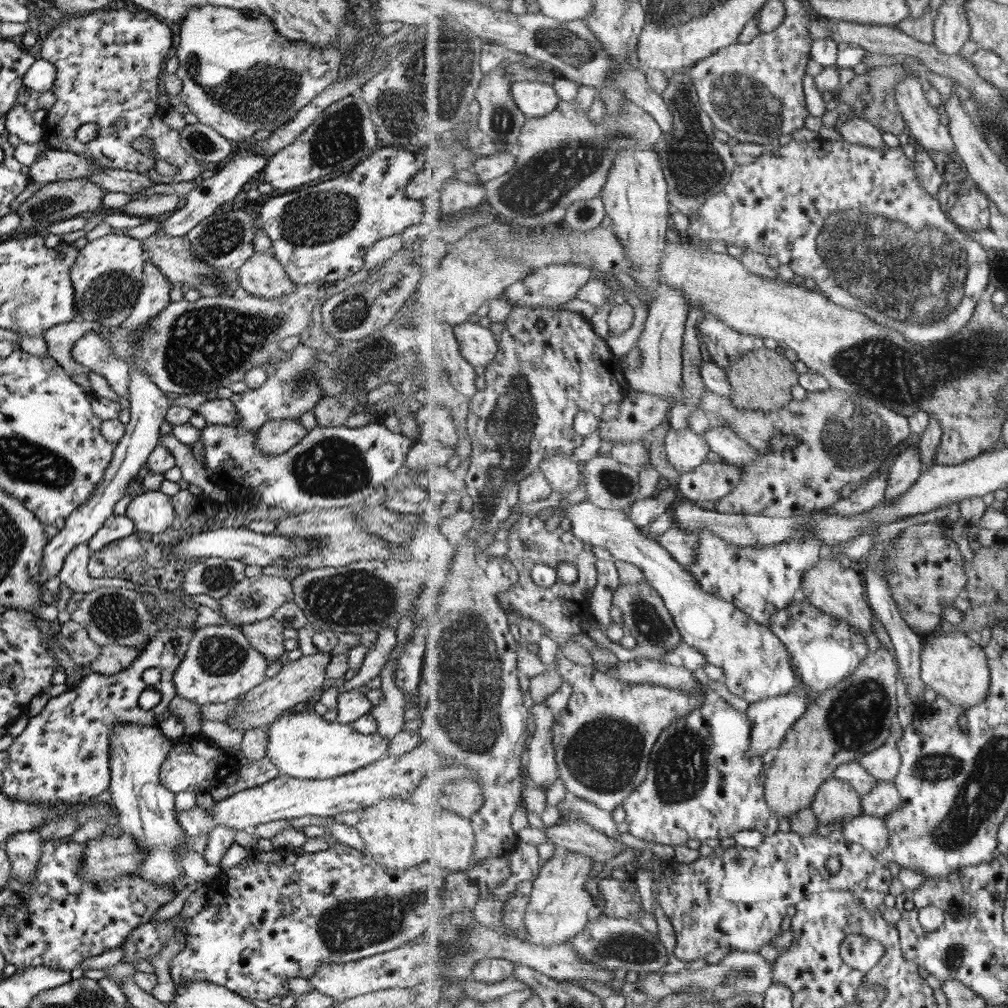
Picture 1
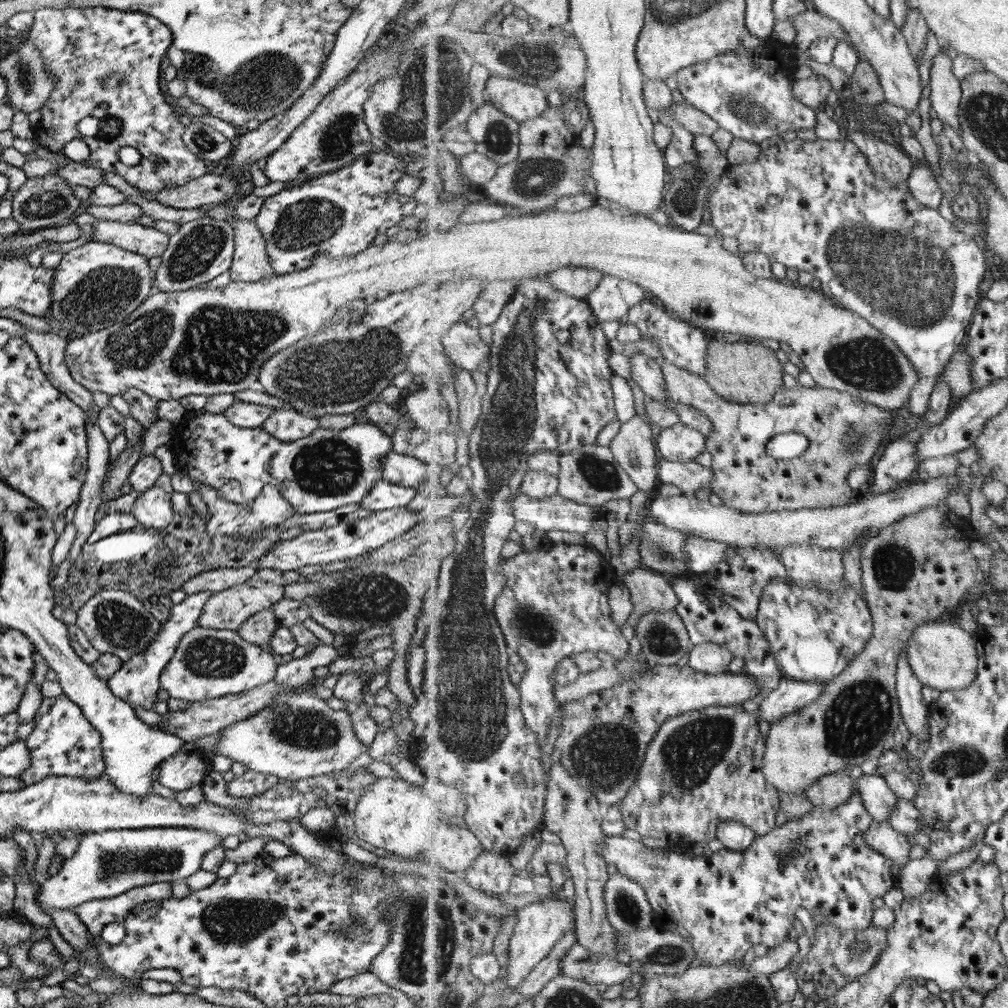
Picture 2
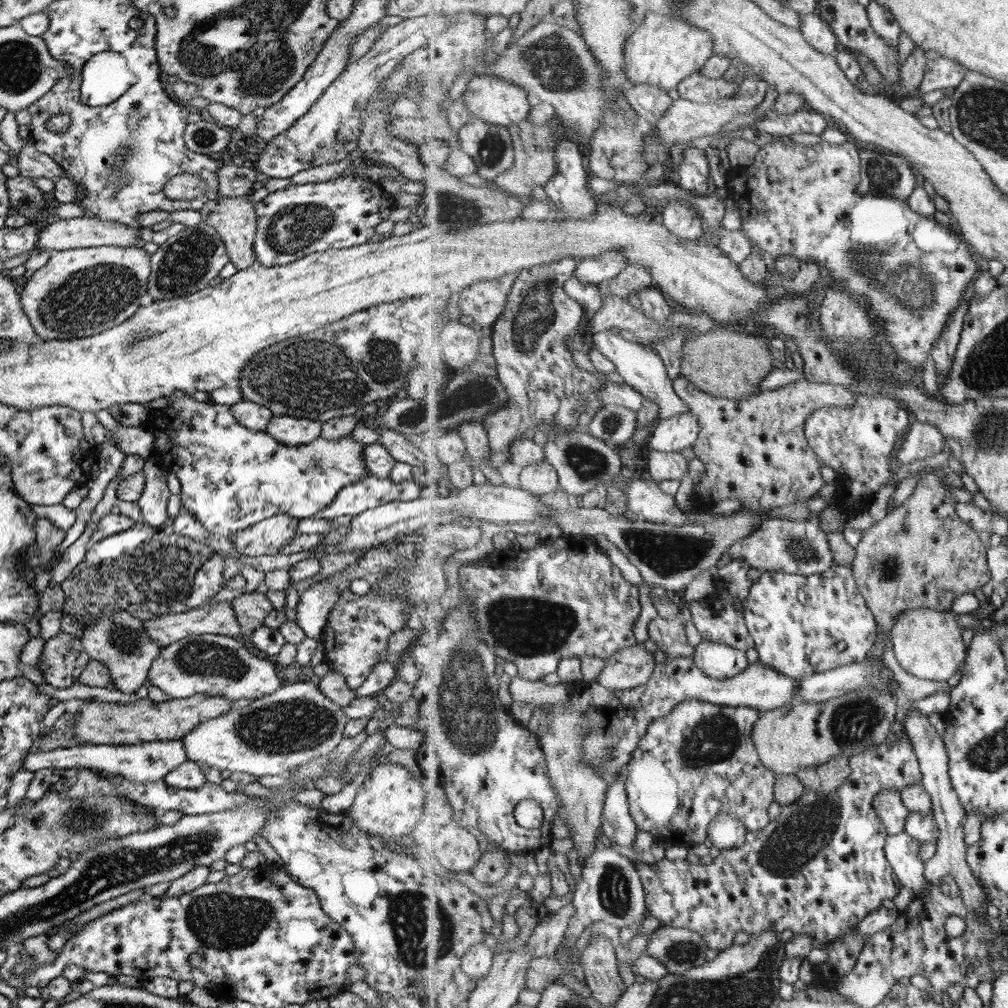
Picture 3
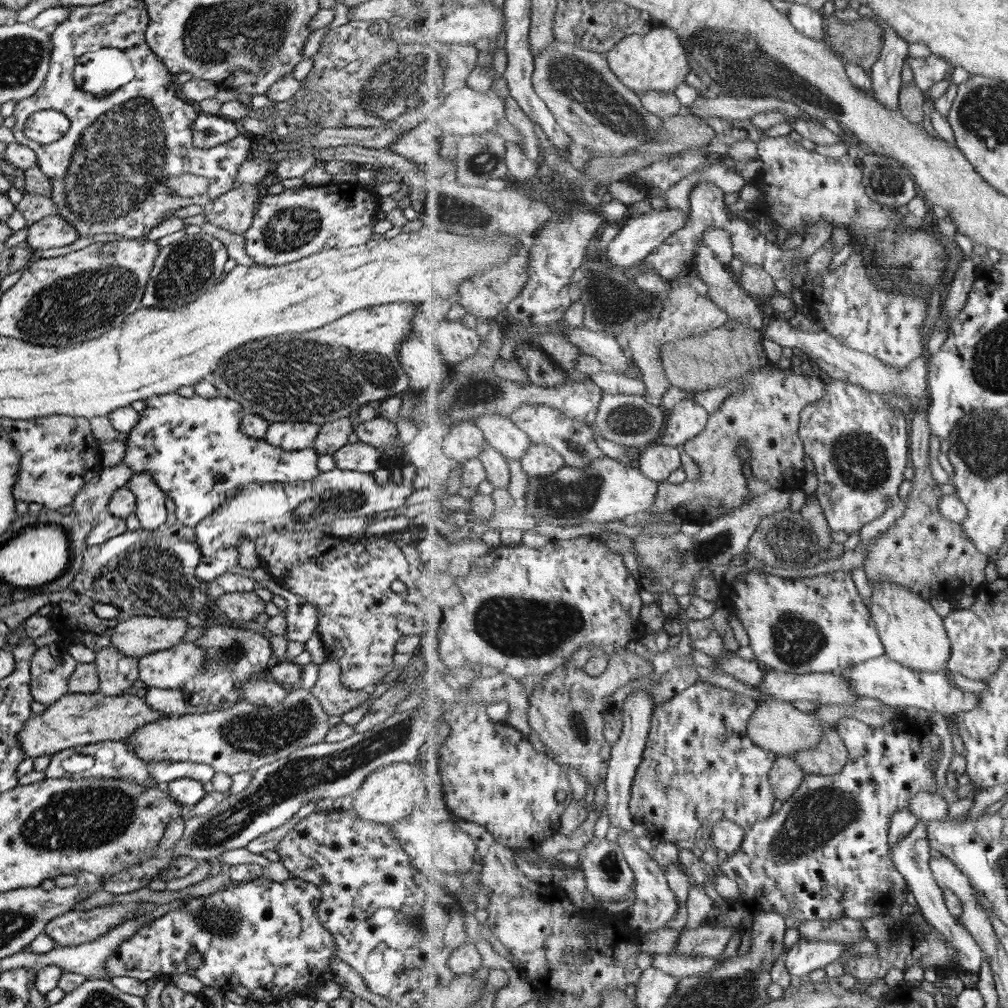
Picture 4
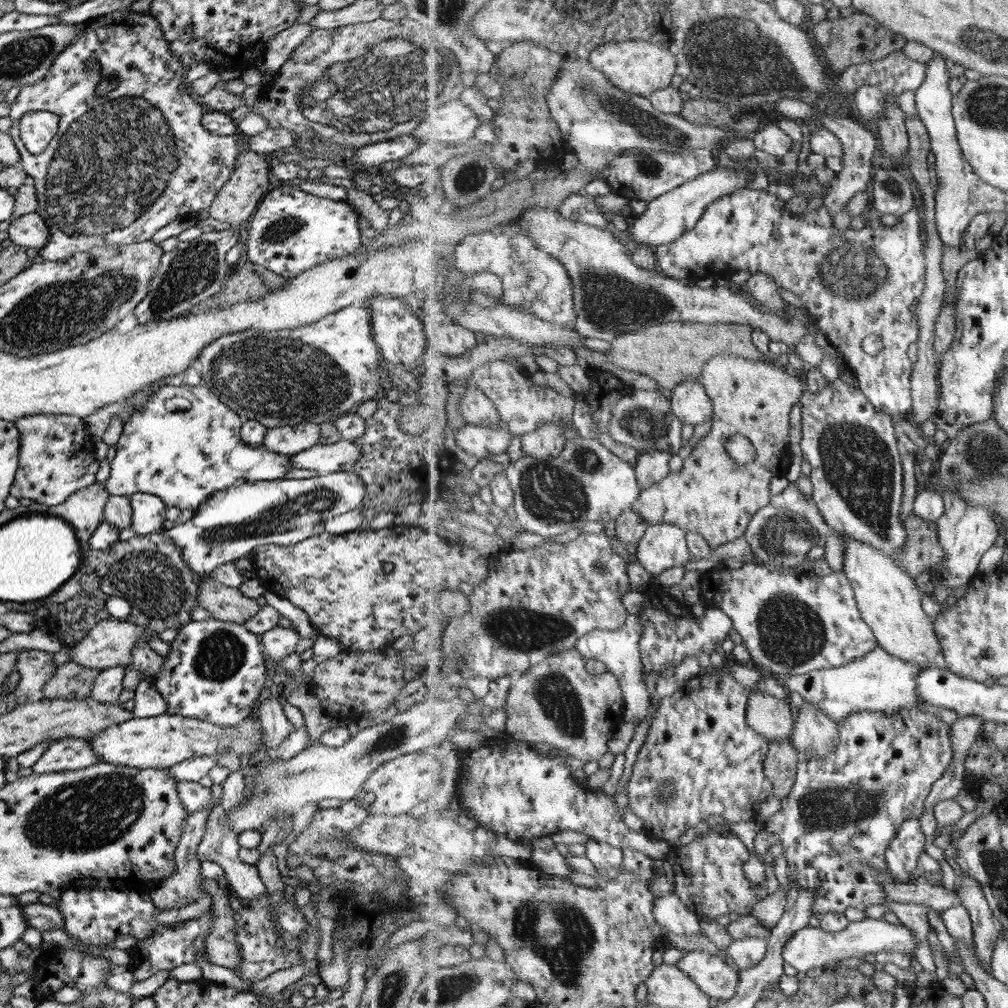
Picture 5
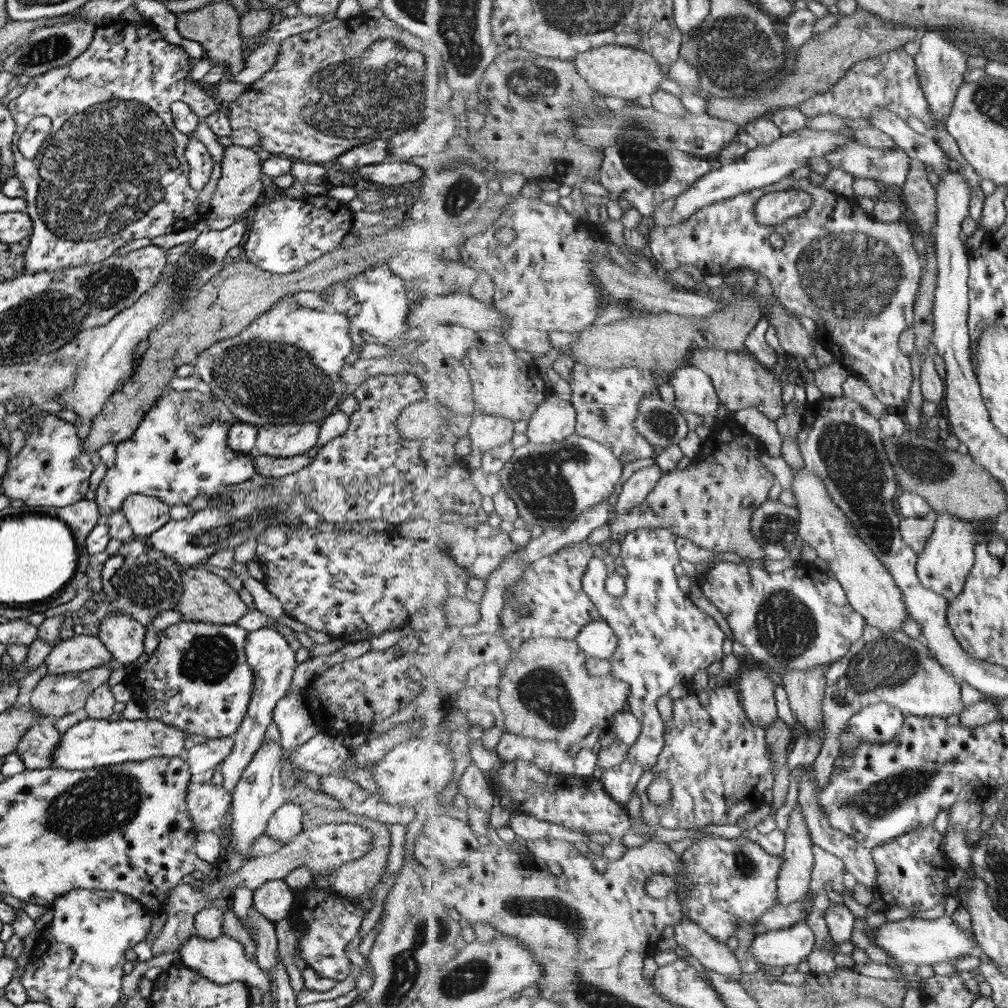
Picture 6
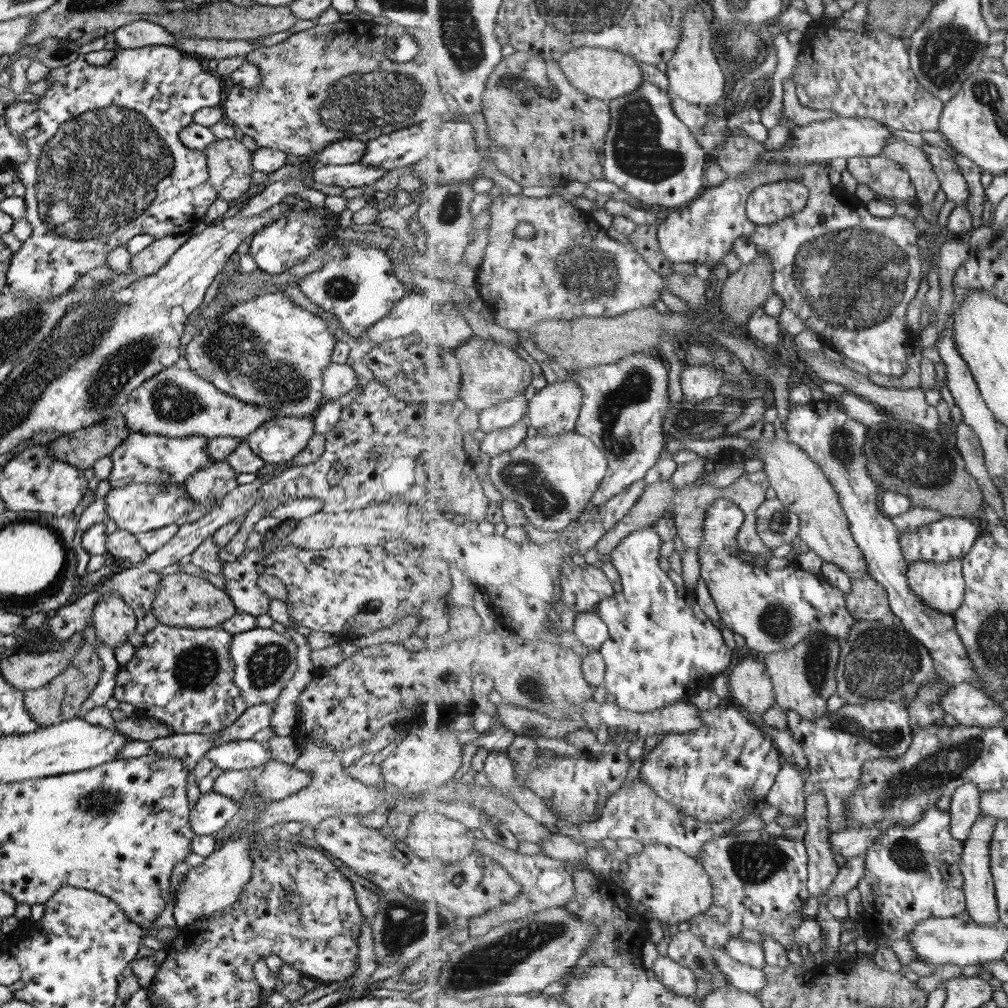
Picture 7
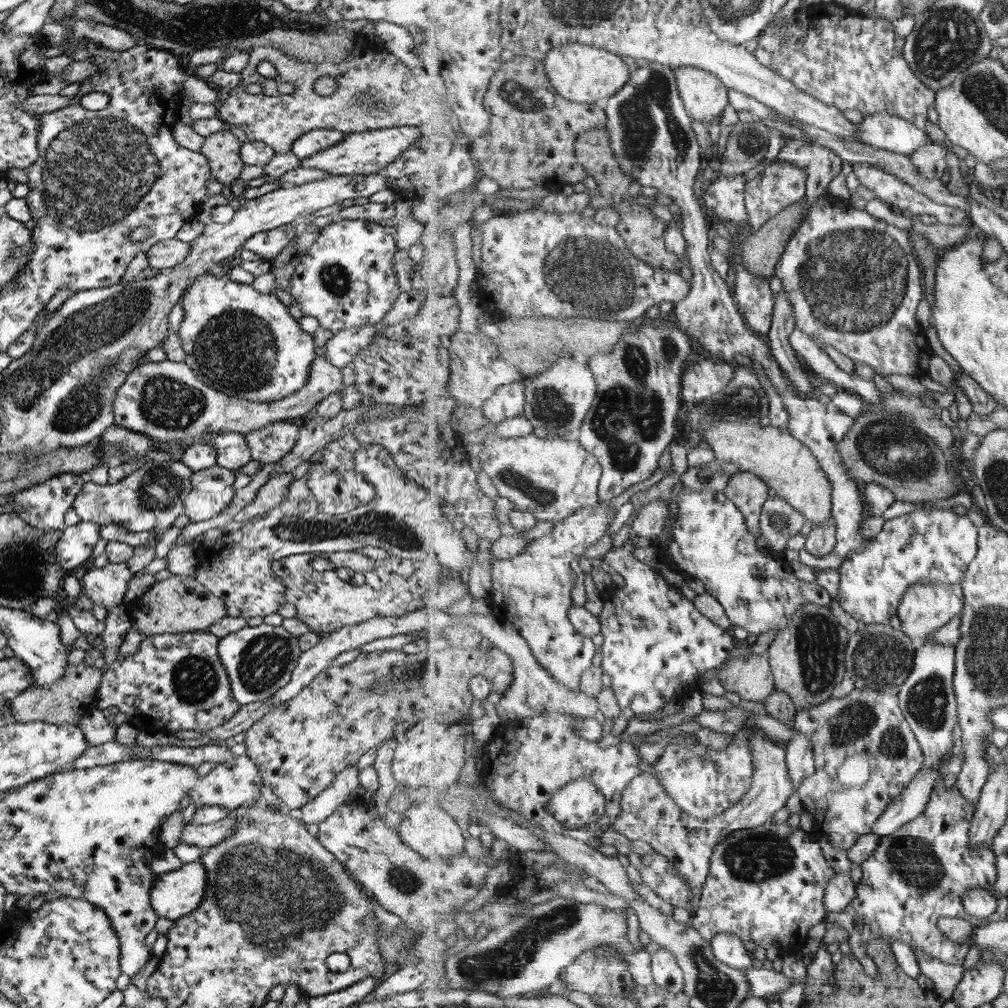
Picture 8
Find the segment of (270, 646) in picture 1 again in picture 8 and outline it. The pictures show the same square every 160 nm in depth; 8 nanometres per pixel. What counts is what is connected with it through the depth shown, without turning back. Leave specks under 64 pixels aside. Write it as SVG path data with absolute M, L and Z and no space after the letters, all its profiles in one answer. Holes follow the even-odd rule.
M171 575L151 584L146 592L126 606L132 616L130 626L134 626L142 636L205 631L226 615L222 600L207 592L194 578L181 575Z

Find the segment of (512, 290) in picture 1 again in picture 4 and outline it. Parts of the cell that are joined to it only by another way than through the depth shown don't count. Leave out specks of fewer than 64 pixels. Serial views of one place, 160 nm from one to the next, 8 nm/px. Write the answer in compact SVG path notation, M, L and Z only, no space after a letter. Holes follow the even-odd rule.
M667 206L665 210L652 210L649 214L628 218L621 226L618 235L607 246L606 258L611 261L611 264L615 264L621 269L628 271L635 269L655 249L665 244L669 237L681 231L688 224L689 212L691 212L691 207L676 209Z

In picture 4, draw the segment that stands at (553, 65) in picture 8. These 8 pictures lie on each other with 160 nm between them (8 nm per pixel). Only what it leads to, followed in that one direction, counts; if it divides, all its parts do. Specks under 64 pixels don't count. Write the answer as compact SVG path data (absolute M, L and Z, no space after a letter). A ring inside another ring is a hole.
M665 26L652 30L647 36L622 38L605 55L610 61L611 70L622 80L622 83L638 93L647 90L673 91L679 84L685 83L685 76L691 70L690 57L685 44L675 30Z

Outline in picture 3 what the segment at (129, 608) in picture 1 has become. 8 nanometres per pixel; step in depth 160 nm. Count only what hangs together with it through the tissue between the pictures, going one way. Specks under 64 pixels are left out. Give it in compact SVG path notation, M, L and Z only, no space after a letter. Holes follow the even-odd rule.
M125 610L101 611L96 622L83 628L80 643L90 660L96 660L106 666L113 689L127 696L133 695L147 678L148 668L163 646L150 639L142 629L138 618L127 614Z

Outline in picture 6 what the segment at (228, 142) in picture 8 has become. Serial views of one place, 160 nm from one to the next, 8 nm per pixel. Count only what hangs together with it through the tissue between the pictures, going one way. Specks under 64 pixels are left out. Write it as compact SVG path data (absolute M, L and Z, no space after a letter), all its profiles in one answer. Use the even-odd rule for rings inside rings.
M227 145L222 148L222 155L215 188L209 204L208 219L245 218L256 204L262 200L261 167L255 149L239 145Z

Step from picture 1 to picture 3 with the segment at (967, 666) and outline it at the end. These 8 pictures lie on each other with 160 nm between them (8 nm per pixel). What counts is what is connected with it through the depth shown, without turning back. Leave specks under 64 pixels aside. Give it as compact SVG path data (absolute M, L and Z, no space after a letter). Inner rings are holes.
M915 609L903 611L895 619L892 628L892 650L900 666L909 674L916 676L918 679L947 682L959 670L959 664L963 662L965 656L965 642L963 642L962 627L959 624L959 614L951 611L936 611L933 609Z

